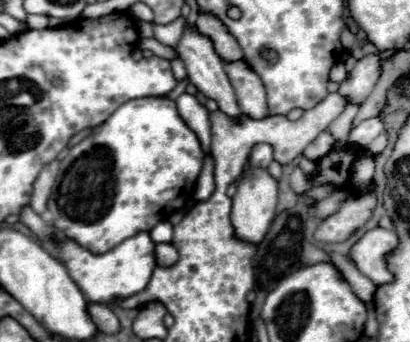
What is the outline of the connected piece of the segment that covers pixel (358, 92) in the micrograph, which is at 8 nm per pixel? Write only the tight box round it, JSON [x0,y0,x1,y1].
[338,51,394,105]

